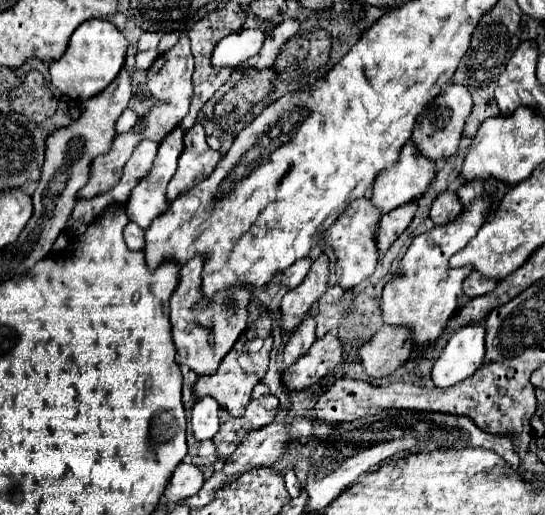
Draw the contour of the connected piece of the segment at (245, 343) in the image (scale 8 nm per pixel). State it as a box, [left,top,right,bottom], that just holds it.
[192,311,272,417]

